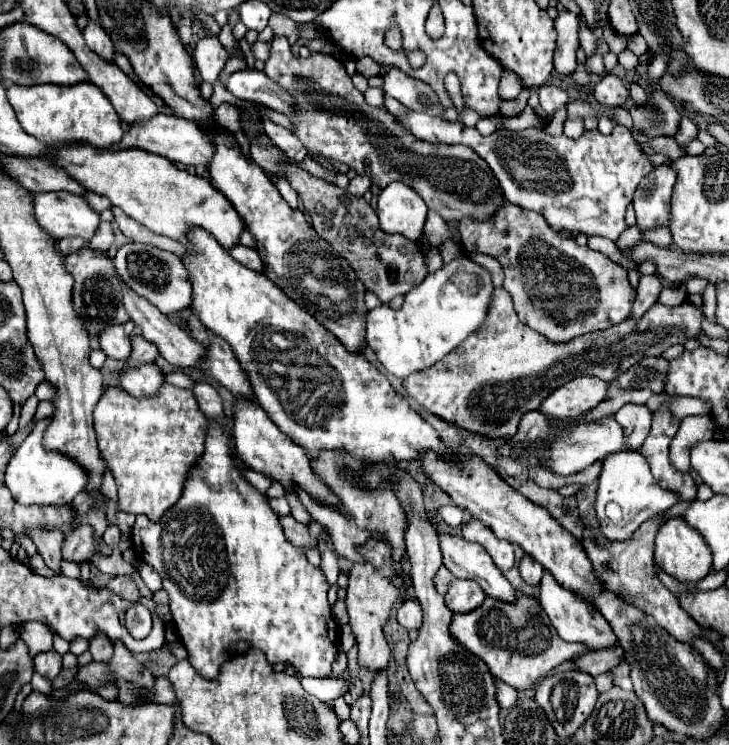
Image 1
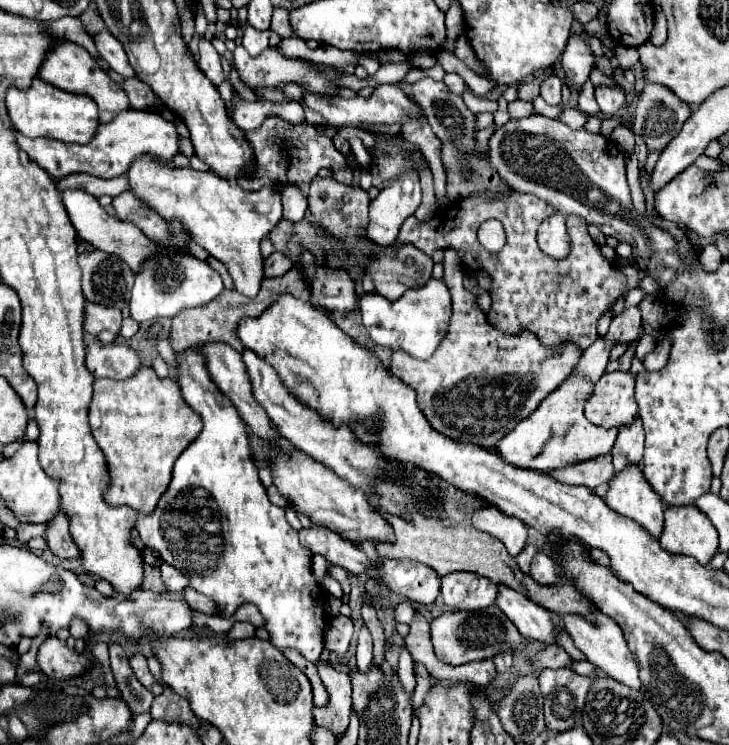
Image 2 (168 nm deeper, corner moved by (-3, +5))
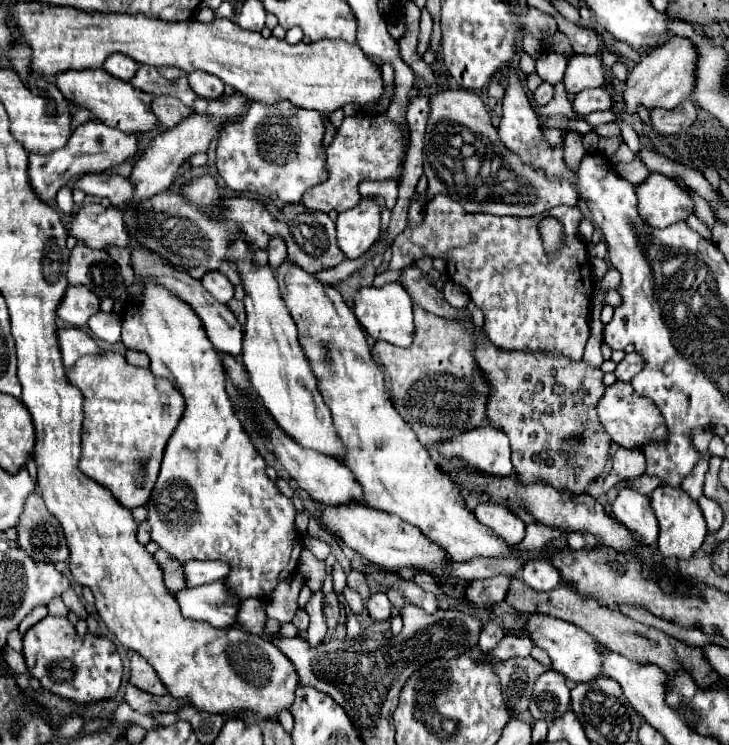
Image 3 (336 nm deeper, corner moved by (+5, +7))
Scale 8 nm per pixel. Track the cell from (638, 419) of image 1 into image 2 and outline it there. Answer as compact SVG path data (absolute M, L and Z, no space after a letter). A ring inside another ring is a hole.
M636 418L632 426L618 432L618 440L612 448L614 470L622 472L628 466L642 464L642 452L644 452L644 428L642 422Z

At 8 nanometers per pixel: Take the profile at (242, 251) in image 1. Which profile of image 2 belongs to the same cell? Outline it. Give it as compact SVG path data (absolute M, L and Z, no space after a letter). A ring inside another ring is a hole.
M274 252L272 256L268 256L268 258L264 260L266 278L282 276L282 274L286 274L290 268L292 268L292 260L290 260L286 254L280 254L280 252Z

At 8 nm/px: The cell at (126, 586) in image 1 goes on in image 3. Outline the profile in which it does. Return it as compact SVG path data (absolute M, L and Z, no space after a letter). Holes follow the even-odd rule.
M158 550L158 552L154 554L154 558L156 558L156 562L160 564L160 568L162 568L162 572L164 572L164 584L166 584L168 590L178 592L178 590L186 588L186 584L184 584L184 574L182 574L182 564L180 564L180 562L176 562L170 554L166 554L166 552L162 552L162 550Z

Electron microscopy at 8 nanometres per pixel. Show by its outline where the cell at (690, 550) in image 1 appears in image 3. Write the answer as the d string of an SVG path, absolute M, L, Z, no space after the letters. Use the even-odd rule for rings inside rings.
M658 486L650 496L654 514L660 524L660 536L658 536L658 550L666 558L678 558L678 560L690 560L692 554L704 544L706 538L706 524L704 516L700 512L700 506L682 490L672 486Z

